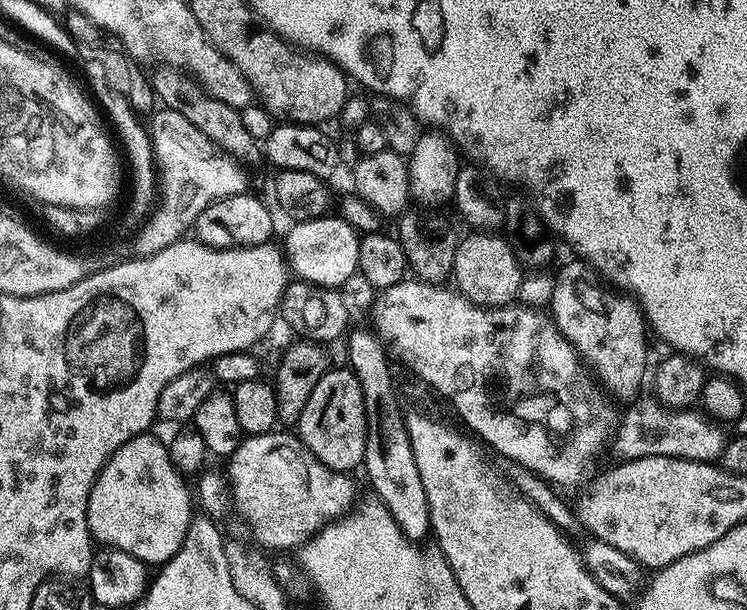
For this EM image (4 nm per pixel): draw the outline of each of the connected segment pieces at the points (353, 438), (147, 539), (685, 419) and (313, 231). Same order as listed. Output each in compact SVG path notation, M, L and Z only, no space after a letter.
M347 366L335 368L325 372L318 382L318 386L314 386L314 391L310 393L310 399L306 401L306 406L302 410L302 418L294 428L306 446L306 450L310 450L310 454L314 454L314 458L318 458L318 462L322 462L332 472L352 474L355 473L355 468L357 471L364 462L368 419L362 402L362 386L358 386L358 378Z
M152 435L130 438L130 442L126 442L105 462L90 490L86 522L97 545L122 550L149 566L163 566L186 538L194 515L194 496L190 484L184 481L187 479L176 469L174 462L170 462L167 443Z
M637 399L631 403L612 440L612 450L619 461L637 460L644 457L681 457L683 460L713 463L719 459L726 443L720 430L705 415L689 409L665 408L658 400Z
M325 214L313 220L301 220L291 225L292 229L284 236L282 253L286 261L286 267L297 280L305 280L311 284L317 284L323 288L343 289L343 284L353 275L357 275L359 244L361 233L357 232L352 225L344 221L343 215Z

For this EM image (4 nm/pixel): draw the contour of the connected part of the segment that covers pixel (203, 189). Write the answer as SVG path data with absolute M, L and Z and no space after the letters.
M161 107L151 113L150 119L152 119L152 124L150 122L152 148L158 173L158 203L134 236L137 257L156 256L158 250L166 250L166 246L181 239L187 233L184 231L187 228L189 231L195 225L198 214L202 214L206 206L227 196L239 196L249 191L248 180L244 177L245 169L229 156L221 154L220 148L214 146L214 142L210 142L210 138L206 138L206 134L202 134L202 130L198 130L198 126L193 126L175 107Z

